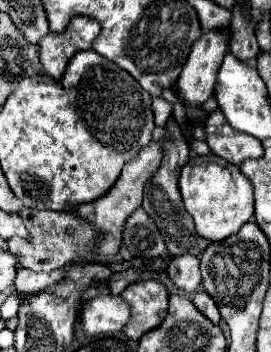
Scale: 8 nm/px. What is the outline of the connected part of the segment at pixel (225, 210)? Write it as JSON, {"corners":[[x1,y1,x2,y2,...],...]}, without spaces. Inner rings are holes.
{"corners":[[208,154,192,156,180,172,180,194,186,212,192,216,196,232,208,242,220,242,236,234,254,216,254,190,252,184,242,176,240,168,226,160]]}

